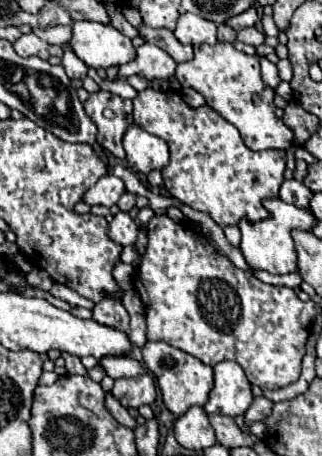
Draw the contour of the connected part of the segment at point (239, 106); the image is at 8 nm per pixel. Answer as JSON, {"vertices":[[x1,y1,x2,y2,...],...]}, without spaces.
{"vertices":[[217,42,215,46,199,44,193,46,193,50,195,50,193,60,177,64,175,76,179,84,183,88,197,90,205,98,207,106,211,106,239,130,247,148,287,150,291,146,293,132,283,124,283,120,275,116,275,104,273,104,275,92,261,80,259,58,235,50,233,44,229,42]]}

